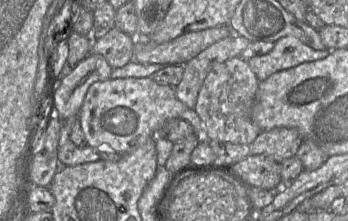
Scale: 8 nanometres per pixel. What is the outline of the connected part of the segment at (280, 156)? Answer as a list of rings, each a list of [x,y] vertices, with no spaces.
[[[276,127],[260,132],[250,144],[250,155],[270,156],[276,161],[283,162],[296,155],[303,141],[297,129]]]

